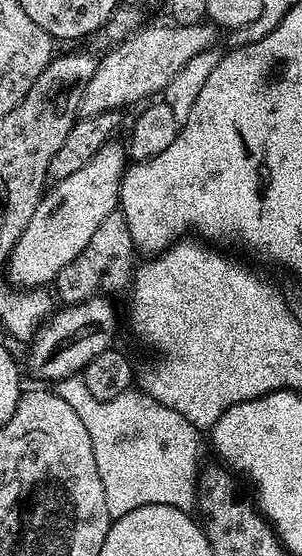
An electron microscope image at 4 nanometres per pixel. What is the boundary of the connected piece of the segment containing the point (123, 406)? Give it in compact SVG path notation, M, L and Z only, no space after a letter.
M81 375L69 376L57 381L56 391L60 394L60 398L64 398L64 402L68 402L68 406L72 406L72 410L76 410L80 422L84 422L84 427L88 430L88 438L92 438L92 454L96 454L96 470L100 470L100 482L104 482L104 498L108 498L108 514L110 517L117 518L136 510L140 506L152 506L153 504L170 504L173 508L183 510L190 510L195 507L200 483L200 463L198 464L198 459L202 456L202 440L198 437L201 436L200 429L192 426L192 422L188 422L188 418L176 414L176 410L168 410L168 406L160 406L160 402L156 402L156 398L152 398L147 392L141 390L131 390L119 394L117 398L108 398L107 400L92 398L92 394L88 394L88 390L84 386Z

